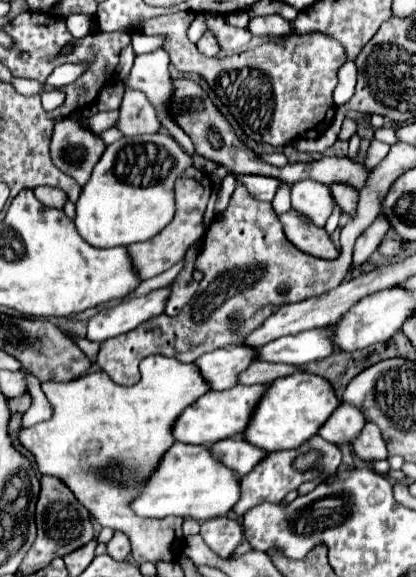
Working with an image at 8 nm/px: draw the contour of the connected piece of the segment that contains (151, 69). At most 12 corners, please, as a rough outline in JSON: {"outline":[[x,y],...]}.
{"outline":[[167,52],[135,56],[123,84],[143,92],[161,126],[193,154],[169,110],[173,80]]}

